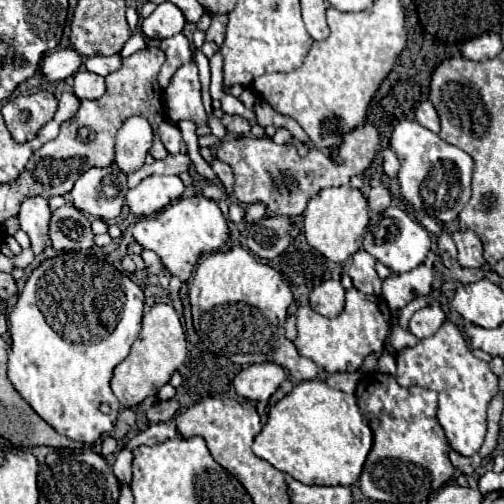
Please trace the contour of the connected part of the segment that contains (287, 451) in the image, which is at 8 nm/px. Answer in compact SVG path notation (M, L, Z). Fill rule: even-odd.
M323 380L297 384L269 410L269 420L255 436L253 452L303 484L353 486L373 446L373 432L363 426L355 396L329 388Z

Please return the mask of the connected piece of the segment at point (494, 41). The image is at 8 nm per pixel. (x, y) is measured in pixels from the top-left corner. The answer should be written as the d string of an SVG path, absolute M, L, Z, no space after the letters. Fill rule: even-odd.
M483 34L479 38L465 42L461 54L467 60L487 60L487 58L497 56L501 50L503 50L503 44L501 44L499 34Z

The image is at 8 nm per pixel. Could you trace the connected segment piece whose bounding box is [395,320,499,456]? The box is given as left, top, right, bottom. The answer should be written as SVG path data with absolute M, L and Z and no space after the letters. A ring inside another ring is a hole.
M447 320L431 338L399 350L395 378L401 388L421 386L435 390L439 394L437 420L445 430L449 446L463 456L479 452L487 434L487 406L499 392L499 386L497 376L489 370L489 364L473 356L471 346L457 324Z

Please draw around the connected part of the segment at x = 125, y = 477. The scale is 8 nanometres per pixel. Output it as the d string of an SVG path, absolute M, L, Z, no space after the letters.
M123 448L117 456L115 456L115 464L113 464L113 474L119 478L119 482L123 486L131 484L133 478L133 450Z

